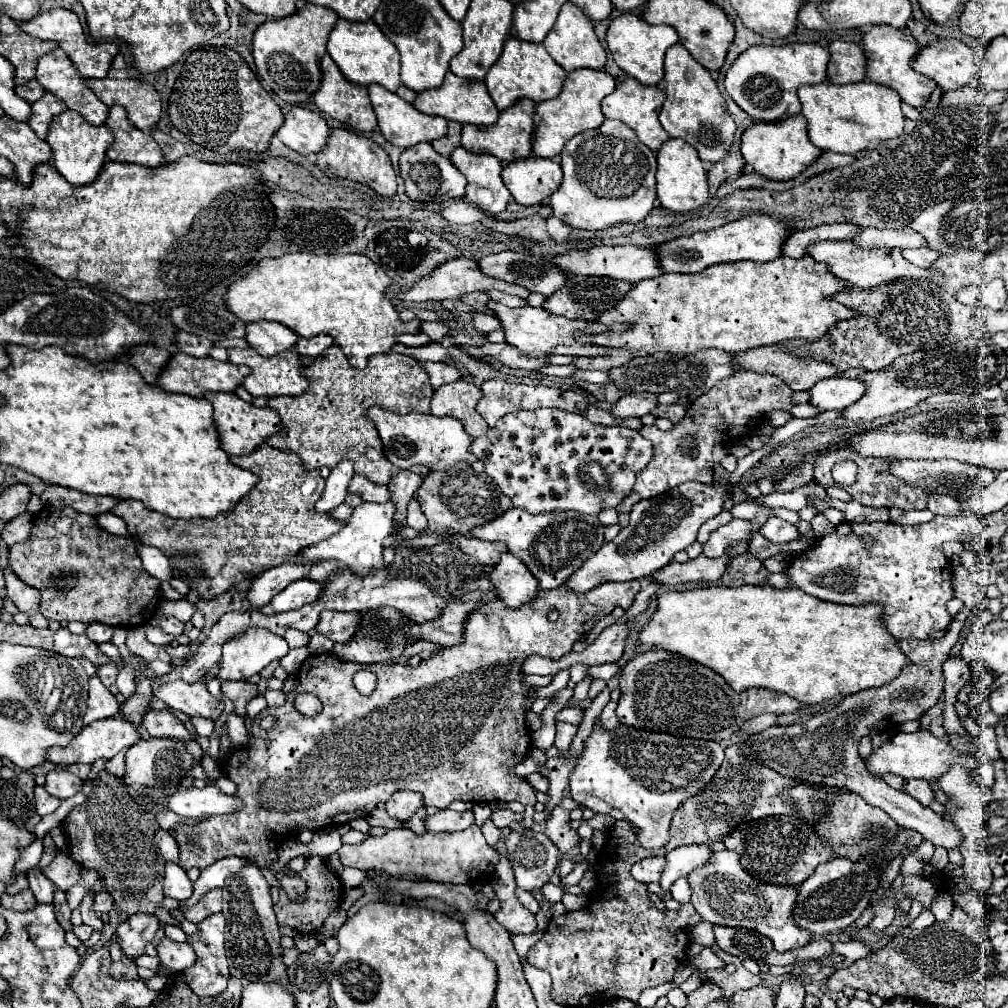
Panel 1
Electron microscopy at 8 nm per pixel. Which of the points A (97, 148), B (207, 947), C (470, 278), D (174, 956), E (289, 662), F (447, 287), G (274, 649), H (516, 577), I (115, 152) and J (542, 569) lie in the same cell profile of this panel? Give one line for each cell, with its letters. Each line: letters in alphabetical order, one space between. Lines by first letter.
A
B
C F
D
E
G
H
I
J

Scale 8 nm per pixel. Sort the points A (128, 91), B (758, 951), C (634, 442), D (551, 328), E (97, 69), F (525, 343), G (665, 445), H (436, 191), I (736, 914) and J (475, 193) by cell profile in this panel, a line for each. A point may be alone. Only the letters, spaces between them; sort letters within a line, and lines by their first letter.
A
B
C
D F
E
G
H
I
J

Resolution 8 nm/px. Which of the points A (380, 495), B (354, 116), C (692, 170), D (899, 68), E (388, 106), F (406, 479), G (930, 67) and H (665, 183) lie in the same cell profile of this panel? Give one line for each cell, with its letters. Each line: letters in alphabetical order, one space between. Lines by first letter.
A
B
C H
D
E
F
G

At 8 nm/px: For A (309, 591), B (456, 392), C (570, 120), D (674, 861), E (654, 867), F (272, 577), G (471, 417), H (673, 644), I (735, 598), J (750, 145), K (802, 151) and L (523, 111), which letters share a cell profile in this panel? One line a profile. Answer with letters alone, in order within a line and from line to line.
A
B G
C
D
E
F
H I
J K
L

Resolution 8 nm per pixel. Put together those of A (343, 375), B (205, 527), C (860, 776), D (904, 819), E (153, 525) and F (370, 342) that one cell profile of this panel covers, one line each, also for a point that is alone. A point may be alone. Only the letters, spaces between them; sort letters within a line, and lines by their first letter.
A
B E
C D
F

